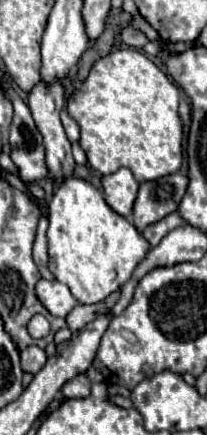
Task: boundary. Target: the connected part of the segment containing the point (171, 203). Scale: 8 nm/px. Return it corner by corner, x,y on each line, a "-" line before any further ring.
173,173
161,177
157,181
141,183
139,195
133,205
133,221
139,231
147,225
161,221
169,213
177,211
179,199
183,199
189,185
189,177
185,173

